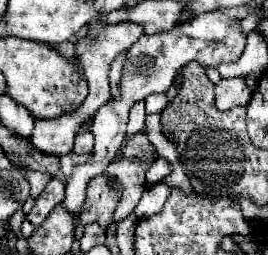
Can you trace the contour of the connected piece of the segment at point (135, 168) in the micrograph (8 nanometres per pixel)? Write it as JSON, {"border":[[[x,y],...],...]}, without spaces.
{"border":[[[120,156],[120,160],[112,160],[104,168],[104,174],[118,178],[122,184],[122,200],[120,200],[120,204],[116,208],[116,216],[114,216],[116,222],[126,218],[136,208],[138,200],[147,187],[144,162],[146,162],[144,158]]]}

